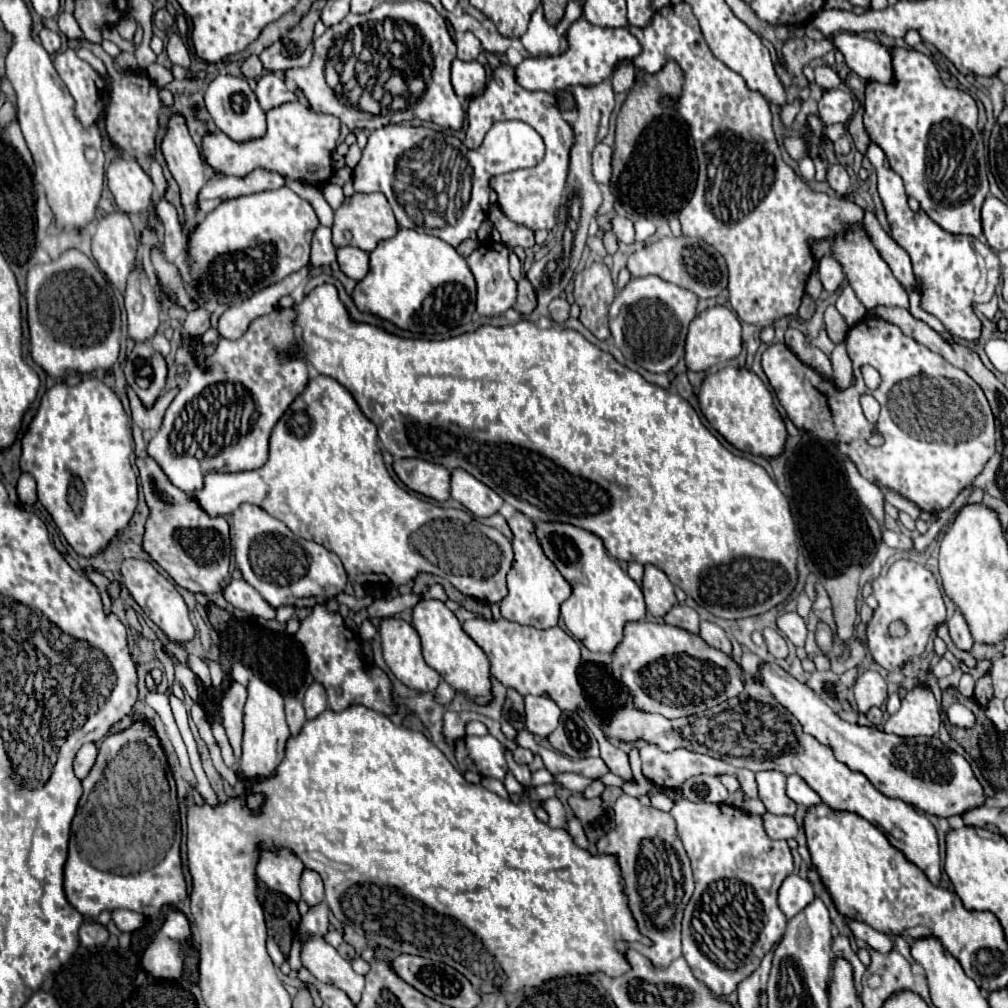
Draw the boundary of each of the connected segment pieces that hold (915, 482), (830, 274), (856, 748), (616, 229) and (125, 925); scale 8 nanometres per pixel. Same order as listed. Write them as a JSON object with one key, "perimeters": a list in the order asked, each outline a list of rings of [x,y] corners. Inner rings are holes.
{"perimeters":[[[[864,316],[848,330],[846,350],[854,364],[854,382],[844,392],[840,392],[832,381],[822,378],[813,368],[800,362],[786,344],[768,346],[768,350],[762,354],[762,368],[770,380],[770,386],[778,396],[778,402],[786,410],[788,418],[798,428],[804,428],[816,434],[818,438],[830,440],[840,454],[846,454],[858,466],[864,478],[872,482],[878,480],[880,484],[912,500],[918,508],[926,512],[938,514],[940,510],[948,508],[956,498],[956,494],[966,484],[974,482],[974,478],[982,472],[982,468],[994,454],[996,426],[994,426],[990,404],[982,388],[964,370],[952,366],[940,354],[932,352],[924,344],[906,336],[896,324],[884,322],[876,316]],[[864,364],[874,366],[882,376],[882,382],[876,390],[870,390],[864,384],[864,378],[860,374],[860,366]],[[862,394],[874,396],[882,406],[880,418],[876,424],[870,424],[862,414],[862,408],[860,408]],[[874,432],[878,432],[884,438],[884,444],[878,448],[872,448],[866,444],[866,440]]],[[[822,258],[820,260],[818,278],[828,292],[836,292],[836,288],[840,288],[846,280],[844,272],[842,272],[842,266],[834,258]]],[[[766,662],[760,668],[760,678],[762,684],[776,696],[776,700],[798,718],[806,734],[812,734],[818,742],[830,746],[840,762],[844,762],[850,770],[864,774],[884,796],[904,800],[906,804],[940,818],[962,816],[978,806],[984,806],[984,788],[974,776],[966,758],[946,748],[938,738],[904,738],[882,732],[874,726],[850,724],[842,720],[828,704],[824,704],[824,700],[820,700],[806,684],[792,678],[778,664]]],[[[624,216],[612,218],[612,232],[616,234],[618,242],[634,244],[634,224]]],[[[114,910],[114,922],[122,932],[134,932],[144,926],[146,916],[132,910]]]]}

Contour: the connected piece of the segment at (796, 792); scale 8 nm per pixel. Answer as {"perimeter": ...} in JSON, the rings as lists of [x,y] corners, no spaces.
{"perimeter":[[[796,774],[788,776],[788,782],[786,782],[786,794],[790,800],[794,800],[796,804],[802,804],[806,808],[810,806],[816,806],[820,804],[822,800],[818,798],[818,794],[814,794],[814,790]]]}

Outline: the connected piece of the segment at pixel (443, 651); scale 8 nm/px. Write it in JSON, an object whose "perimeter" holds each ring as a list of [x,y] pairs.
{"perimeter":[[[420,600],[412,608],[412,626],[416,628],[420,642],[422,642],[422,654],[430,668],[434,668],[454,690],[464,690],[472,694],[480,704],[486,704],[492,700],[490,694],[490,664],[486,654],[480,650],[480,646],[462,630],[458,618],[452,610],[446,608],[440,600]]]}

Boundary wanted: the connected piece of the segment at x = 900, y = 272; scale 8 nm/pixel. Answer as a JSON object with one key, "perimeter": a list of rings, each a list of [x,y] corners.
{"perimeter":[[[864,214],[864,226],[866,232],[870,234],[872,242],[876,244],[880,256],[886,260],[886,264],[890,266],[892,274],[896,276],[896,280],[906,288],[912,290],[916,286],[916,276],[912,272],[912,264],[910,264],[910,256],[906,254],[906,250],[902,250],[878,224],[874,214]]]}

